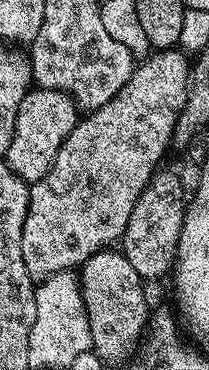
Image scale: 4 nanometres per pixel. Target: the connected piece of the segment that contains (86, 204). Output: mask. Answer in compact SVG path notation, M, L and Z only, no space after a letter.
M159 50L154 54L148 55L136 67L135 73L131 76L131 81L127 83L123 89L118 92L112 100L107 102L105 106L90 111L87 116L76 123L73 131L65 138L65 142L59 148L59 153L55 156L54 162L51 164L51 169L30 185L29 195L27 198L27 217L25 218L25 226L21 230L21 258L25 258L25 270L29 270L32 281L47 282L58 272L63 272L66 268L71 268L78 265L80 262L92 256L95 252L100 252L122 237L124 230L127 229L129 222L129 214L133 214L133 206L137 202L140 194L147 189L147 184L151 177L155 175L159 165L159 159L163 156L163 151L167 147L172 147L173 137L175 134L175 119L179 116L179 112L183 108L183 103L187 97L187 78L189 75L189 60L182 51L179 50Z

